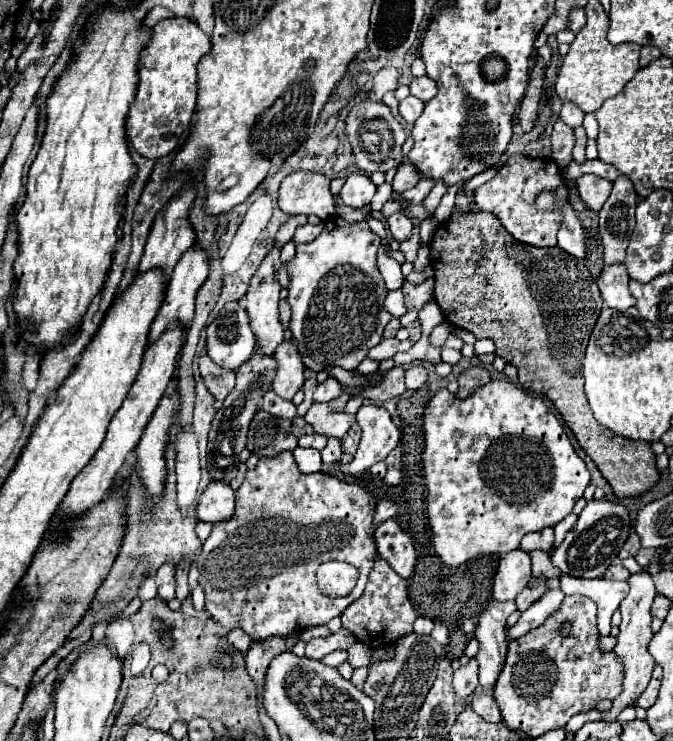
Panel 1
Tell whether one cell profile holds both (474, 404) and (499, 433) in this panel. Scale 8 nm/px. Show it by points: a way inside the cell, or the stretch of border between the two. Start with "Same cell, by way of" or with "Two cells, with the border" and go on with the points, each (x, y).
Same cell, by way of (479, 422)

